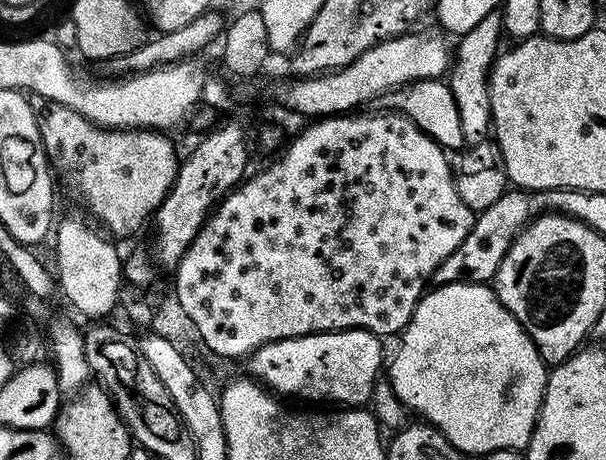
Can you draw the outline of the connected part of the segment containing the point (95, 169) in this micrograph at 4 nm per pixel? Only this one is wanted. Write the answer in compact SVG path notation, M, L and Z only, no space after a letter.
M29 93L28 105L33 111L38 130L41 135L44 149L49 158L51 167L55 169L57 177L62 178L63 182L70 186L78 197L84 202L89 212L108 230L118 236L126 236L132 233L142 222L146 221L155 213L156 208L164 201L166 194L173 186L174 178L177 176L179 168L179 155L176 156L176 150L173 144L165 137L165 133L153 129L103 129L99 125L89 122L84 115L78 114L77 111L70 107L62 106L61 103L55 103L53 100L43 98L36 93Z

